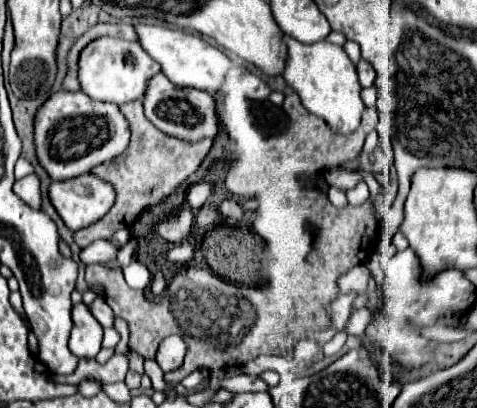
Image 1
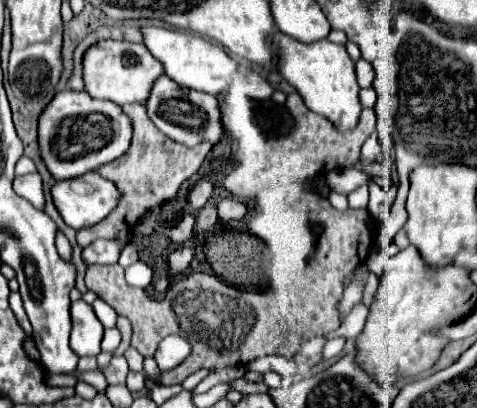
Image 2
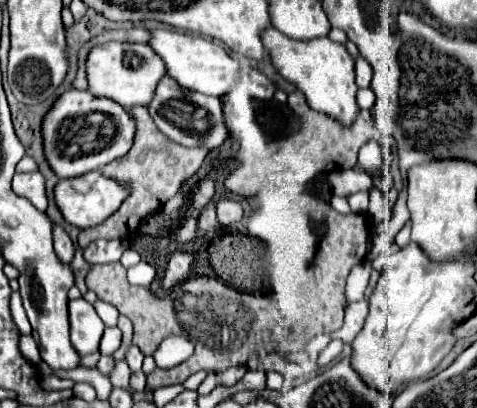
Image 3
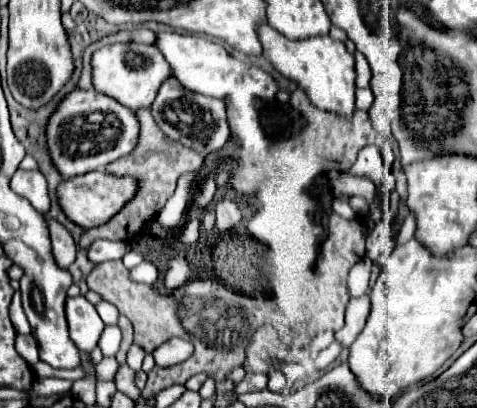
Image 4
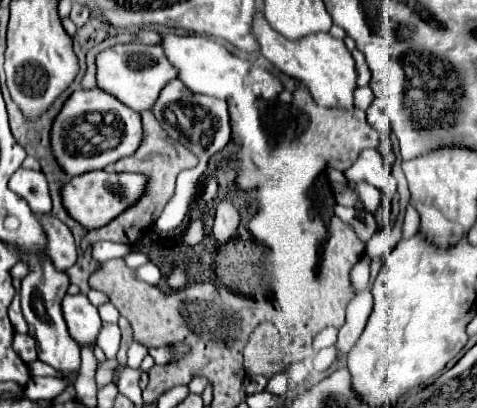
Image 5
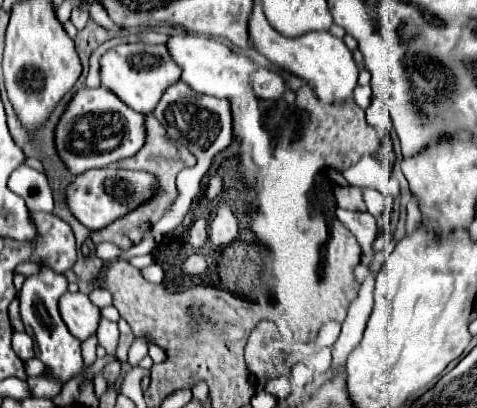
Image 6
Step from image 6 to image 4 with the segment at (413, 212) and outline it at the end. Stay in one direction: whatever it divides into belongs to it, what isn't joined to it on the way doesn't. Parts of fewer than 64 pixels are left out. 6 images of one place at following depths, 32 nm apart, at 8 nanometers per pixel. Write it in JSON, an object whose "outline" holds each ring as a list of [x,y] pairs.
{"outline":[[[409,210],[409,214],[406,217],[406,220],[404,220],[404,223],[402,224],[401,229],[398,233],[397,244],[405,243],[412,239],[415,226],[415,216],[414,214],[412,214],[412,211]]]}

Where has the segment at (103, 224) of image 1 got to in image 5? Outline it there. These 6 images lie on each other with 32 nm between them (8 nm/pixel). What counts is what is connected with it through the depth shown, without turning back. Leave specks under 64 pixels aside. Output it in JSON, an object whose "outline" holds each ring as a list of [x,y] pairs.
{"outline":[[[150,110],[148,112],[140,112],[140,118],[142,118],[142,124],[144,124],[144,140],[140,144],[140,148],[132,156],[126,156],[126,158],[114,162],[112,166],[108,166],[108,168],[112,168],[114,172],[140,172],[142,176],[148,178],[146,190],[140,196],[140,202],[136,200],[136,204],[132,204],[132,208],[126,208],[120,216],[116,216],[116,220],[112,220],[110,224],[106,224],[102,228],[88,230],[84,240],[82,240],[86,246],[90,246],[90,244],[94,244],[98,240],[112,240],[112,242],[122,242],[122,244],[134,244],[142,236],[142,232],[156,222],[156,218],[164,210],[166,202],[172,198],[176,176],[182,170],[194,168],[198,164],[198,156],[188,152],[188,148],[184,148],[182,144],[176,144],[174,140],[170,140],[166,136],[166,132],[160,128],[160,124],[156,124],[156,118],[152,116]]]}

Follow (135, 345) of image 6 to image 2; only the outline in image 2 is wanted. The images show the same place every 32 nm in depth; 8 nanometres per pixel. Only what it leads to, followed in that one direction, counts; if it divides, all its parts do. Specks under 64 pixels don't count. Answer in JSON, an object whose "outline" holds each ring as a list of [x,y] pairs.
{"outline":[[[130,347],[124,354],[129,369],[134,372],[142,372],[143,371],[143,361],[144,357],[135,349]]]}

